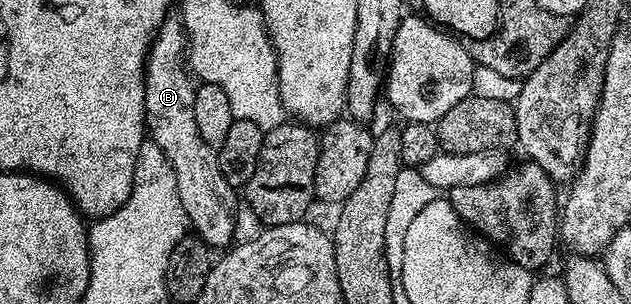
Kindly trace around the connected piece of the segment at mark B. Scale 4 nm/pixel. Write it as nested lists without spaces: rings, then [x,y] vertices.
[[[169,17],[159,27],[159,32],[155,34],[155,40],[151,43],[151,50],[147,53],[147,68],[143,71],[143,80],[145,81],[145,113],[147,121],[145,124],[146,134],[153,140],[161,149],[161,153],[165,153],[165,157],[169,161],[169,165],[173,165],[173,173],[177,177],[177,193],[181,193],[181,205],[185,205],[185,213],[187,214],[187,222],[193,228],[194,234],[198,236],[207,246],[216,249],[215,247],[228,248],[234,240],[235,235],[235,195],[236,188],[229,185],[229,181],[225,181],[225,173],[221,173],[221,165],[216,148],[205,145],[201,133],[197,130],[197,117],[193,117],[193,105],[195,104],[195,88],[196,80],[193,78],[192,72],[189,70],[189,64],[185,58],[187,54],[187,33],[183,29],[182,22],[178,18]]]

